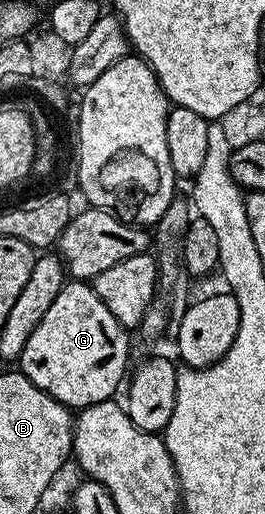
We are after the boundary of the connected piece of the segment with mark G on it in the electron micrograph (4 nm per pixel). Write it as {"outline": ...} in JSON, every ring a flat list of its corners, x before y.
{"outline":[[71,279,53,299,33,335,29,335,17,365,40,391,78,411,86,405,112,400,118,389,120,392,128,372,127,352,131,349,127,337,128,330,113,319,94,288,88,282]]}

